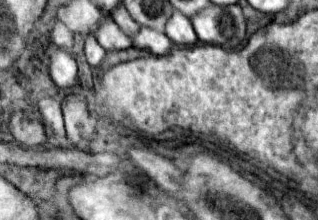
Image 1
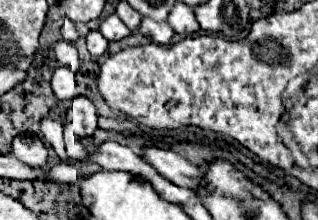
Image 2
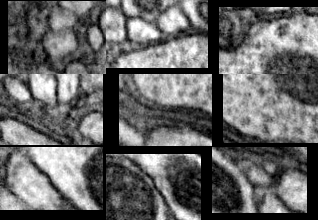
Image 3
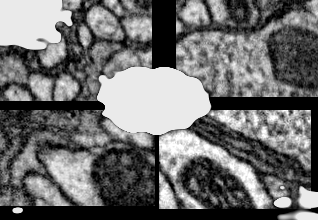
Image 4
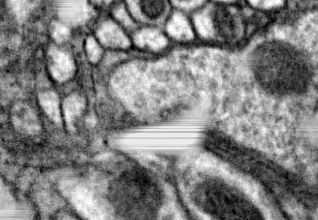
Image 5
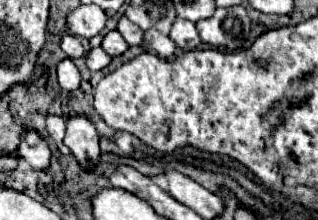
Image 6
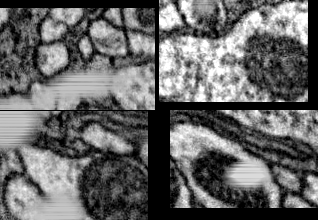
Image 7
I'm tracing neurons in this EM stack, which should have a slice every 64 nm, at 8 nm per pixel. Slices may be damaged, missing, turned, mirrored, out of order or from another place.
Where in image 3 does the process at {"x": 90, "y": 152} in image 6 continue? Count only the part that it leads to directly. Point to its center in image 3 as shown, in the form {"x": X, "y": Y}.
{"x": 68, "y": 76}

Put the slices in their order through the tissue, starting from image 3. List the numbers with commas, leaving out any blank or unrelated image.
3, 7, 4, 5, 1, 2, 6

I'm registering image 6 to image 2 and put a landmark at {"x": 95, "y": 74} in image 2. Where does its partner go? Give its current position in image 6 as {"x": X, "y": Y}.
{"x": 94, "y": 86}

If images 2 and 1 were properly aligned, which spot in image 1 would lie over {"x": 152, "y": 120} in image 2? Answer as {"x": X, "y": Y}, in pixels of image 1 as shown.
{"x": 151, "y": 132}

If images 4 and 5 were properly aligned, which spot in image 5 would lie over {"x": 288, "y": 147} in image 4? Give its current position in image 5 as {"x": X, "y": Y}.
{"x": 296, "y": 159}

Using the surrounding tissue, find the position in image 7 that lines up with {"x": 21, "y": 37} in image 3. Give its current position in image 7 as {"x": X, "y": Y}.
{"x": 10, "y": 44}

